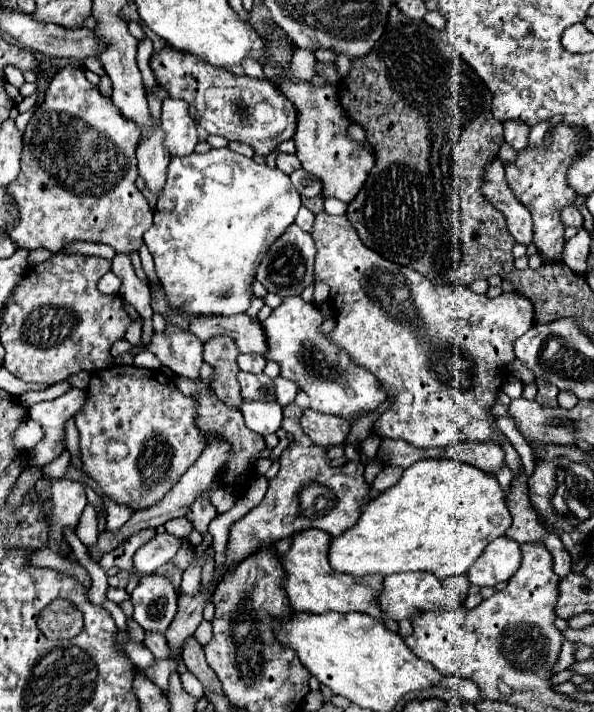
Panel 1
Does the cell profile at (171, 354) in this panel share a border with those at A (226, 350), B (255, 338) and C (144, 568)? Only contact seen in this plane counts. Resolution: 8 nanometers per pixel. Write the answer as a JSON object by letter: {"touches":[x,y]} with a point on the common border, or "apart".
{"A":{"touches":[202,352]},"B":{"touches":[196,335]},"C":"apart"}

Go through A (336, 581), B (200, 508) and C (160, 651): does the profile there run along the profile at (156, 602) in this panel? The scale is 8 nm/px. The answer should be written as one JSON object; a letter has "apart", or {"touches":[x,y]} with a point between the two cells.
{"A":"apart","B":"apart","C":{"touches":[155,630]}}

